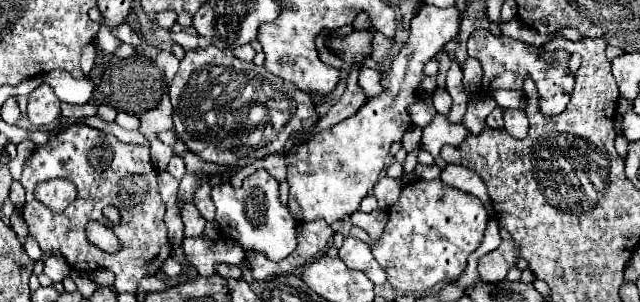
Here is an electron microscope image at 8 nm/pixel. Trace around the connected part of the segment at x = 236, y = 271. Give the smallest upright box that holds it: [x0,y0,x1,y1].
[217,263,241,279]

